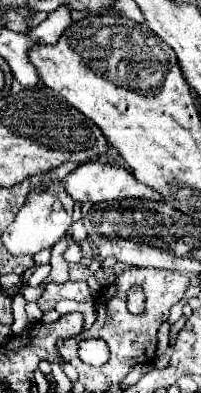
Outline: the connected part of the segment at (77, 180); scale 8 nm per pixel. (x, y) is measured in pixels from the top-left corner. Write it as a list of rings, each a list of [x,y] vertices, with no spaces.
[[[85,162],[81,164],[77,170],[73,170],[67,178],[65,178],[65,184],[67,184],[67,194],[73,198],[73,200],[81,200],[81,202],[93,202],[93,204],[99,204],[99,202],[113,202],[113,200],[121,200],[121,198],[143,198],[143,200],[153,200],[153,202],[161,202],[163,198],[151,190],[149,186],[141,184],[135,180],[135,176],[125,170],[123,166],[119,164],[101,164],[101,162]]]

